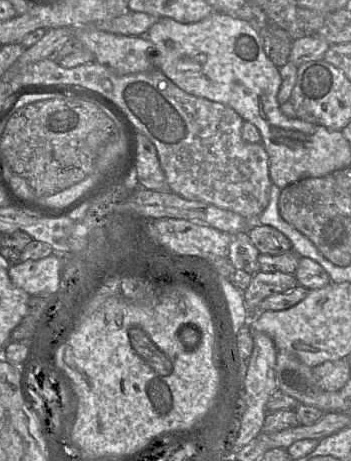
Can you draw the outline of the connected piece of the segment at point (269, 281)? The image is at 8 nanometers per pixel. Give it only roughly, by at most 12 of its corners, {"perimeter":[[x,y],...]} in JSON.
{"perimeter":[[258,271],[243,292],[256,317],[265,298],[288,293],[294,274]]}

